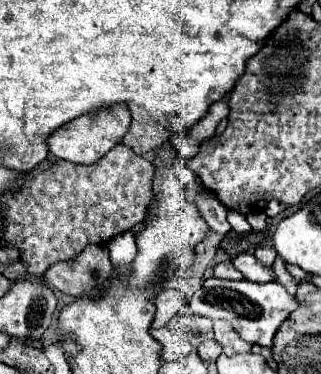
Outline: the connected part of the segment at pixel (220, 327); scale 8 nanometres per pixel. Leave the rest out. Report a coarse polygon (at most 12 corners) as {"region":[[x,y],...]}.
{"region":[[214,322],[216,342],[224,348],[226,356],[250,352],[230,324]]}

